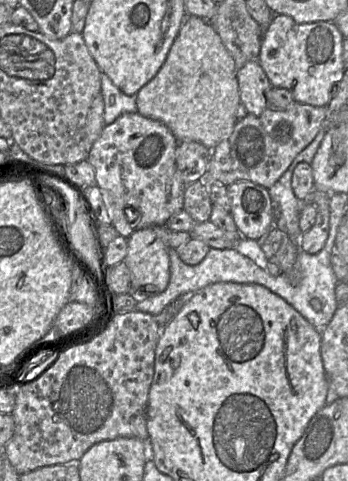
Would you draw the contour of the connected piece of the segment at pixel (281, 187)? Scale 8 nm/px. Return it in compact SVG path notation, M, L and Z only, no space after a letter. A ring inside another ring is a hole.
M290 164L268 192L274 205L280 209L280 215L275 220L275 227L284 231L296 244L299 244L302 234L299 226L301 201L297 199L292 189L292 175L296 166Z

